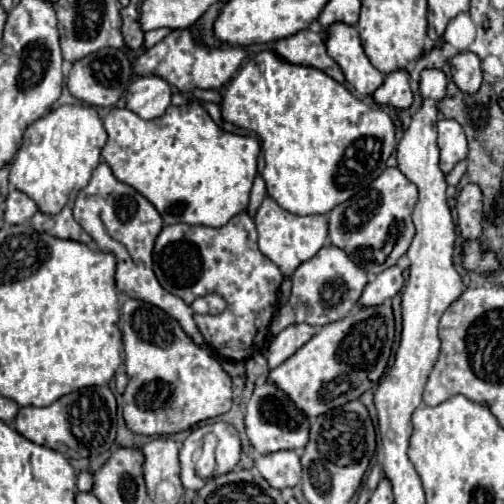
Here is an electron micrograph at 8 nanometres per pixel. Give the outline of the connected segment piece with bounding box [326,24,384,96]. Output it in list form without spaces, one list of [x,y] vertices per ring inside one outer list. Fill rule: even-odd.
[[[332,24],[328,30],[326,48],[342,68],[346,82],[356,94],[372,96],[372,92],[384,84],[384,76],[370,64],[362,50],[356,26]]]

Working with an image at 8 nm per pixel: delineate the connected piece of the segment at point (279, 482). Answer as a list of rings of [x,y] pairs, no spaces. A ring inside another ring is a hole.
[[[280,450],[254,460],[256,470],[270,482],[270,486],[282,490],[292,488],[300,482],[300,456],[294,450]]]

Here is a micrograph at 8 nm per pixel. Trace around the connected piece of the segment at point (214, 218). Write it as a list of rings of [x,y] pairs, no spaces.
[[[196,104],[190,106],[170,106],[164,116],[154,120],[142,120],[128,108],[112,108],[104,118],[104,128],[108,132],[108,142],[102,148],[104,162],[112,168],[114,176],[136,188],[146,196],[152,206],[160,212],[164,224],[202,224],[220,228],[232,216],[248,210],[250,188],[258,172],[258,152],[260,144],[250,136],[238,136],[220,130],[208,112]]]

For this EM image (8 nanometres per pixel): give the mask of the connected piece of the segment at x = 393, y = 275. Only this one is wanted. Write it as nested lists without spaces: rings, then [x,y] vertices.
[[[392,266],[392,268],[384,270],[384,272],[376,274],[372,278],[372,282],[366,284],[366,288],[364,288],[364,292],[362,292],[360,300],[358,300],[358,306],[362,306],[362,308],[380,306],[386,300],[394,298],[400,292],[402,286],[404,286],[402,272],[396,266]]]

